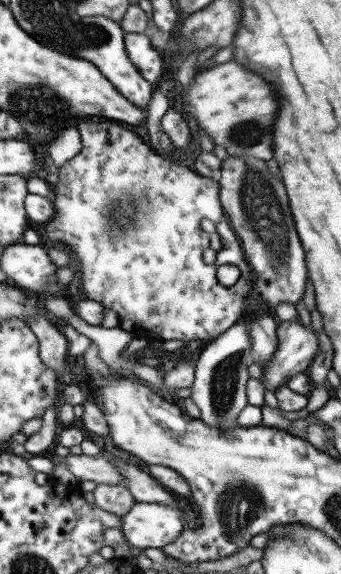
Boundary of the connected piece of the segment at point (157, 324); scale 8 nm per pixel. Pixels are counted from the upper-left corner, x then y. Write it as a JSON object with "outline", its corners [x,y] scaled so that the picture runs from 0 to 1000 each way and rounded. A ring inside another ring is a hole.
{"outline":[[[229,213],[229,220],[217,220],[229,228],[232,242],[238,247],[238,260],[223,267],[223,272],[205,279],[182,284],[170,291],[170,319],[150,324],[158,334],[150,355],[158,362],[158,373],[147,383],[129,389],[129,408],[141,409],[147,418],[158,422],[182,422],[199,429],[199,436],[217,443],[217,458],[208,458],[211,469],[223,469],[235,484],[240,486],[240,509],[255,523],[290,528],[302,537],[328,540],[346,554],[346,570],[367,578],[375,578],[393,591],[452,591],[469,596],[493,592],[534,592],[543,599],[557,592],[598,592],[630,591],[651,584],[674,568],[683,568],[698,557],[707,557],[721,537],[724,514],[739,505],[739,476],[730,467],[698,422],[689,404],[660,376],[648,355],[642,354],[642,321],[622,310],[604,310],[581,305],[575,300],[499,282],[487,267],[463,267],[428,253],[413,237],[402,232],[387,232],[334,213]],[[604,380],[628,390],[633,408],[642,418],[663,422],[663,430],[645,430],[630,437],[633,455],[622,462],[595,460],[589,455],[592,439],[601,432],[613,430],[616,411],[610,404],[592,402],[587,395],[587,383]],[[645,462],[686,462],[704,472],[704,483],[689,495],[669,498],[669,502],[648,498],[630,484],[633,467]]]}

